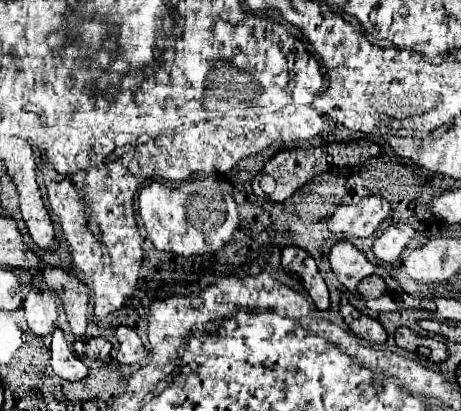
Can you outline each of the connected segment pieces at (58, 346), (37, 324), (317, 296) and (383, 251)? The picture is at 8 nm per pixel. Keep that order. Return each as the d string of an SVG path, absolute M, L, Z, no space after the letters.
M63 330L53 332L53 342L51 342L51 366L53 372L65 380L81 380L87 376L87 366L73 356L71 348L65 342Z
M31 290L27 300L23 302L23 308L25 308L25 320L37 336L47 336L55 330L55 320L59 314L51 294L41 290Z
M287 246L281 250L281 266L285 268L285 272L297 280L303 282L305 290L309 292L309 296L313 298L315 306L319 310L327 310L329 308L329 292L327 286L317 270L315 260L297 246Z
M393 224L373 242L373 252L381 262L395 262L409 240L415 236L415 230L409 224Z

